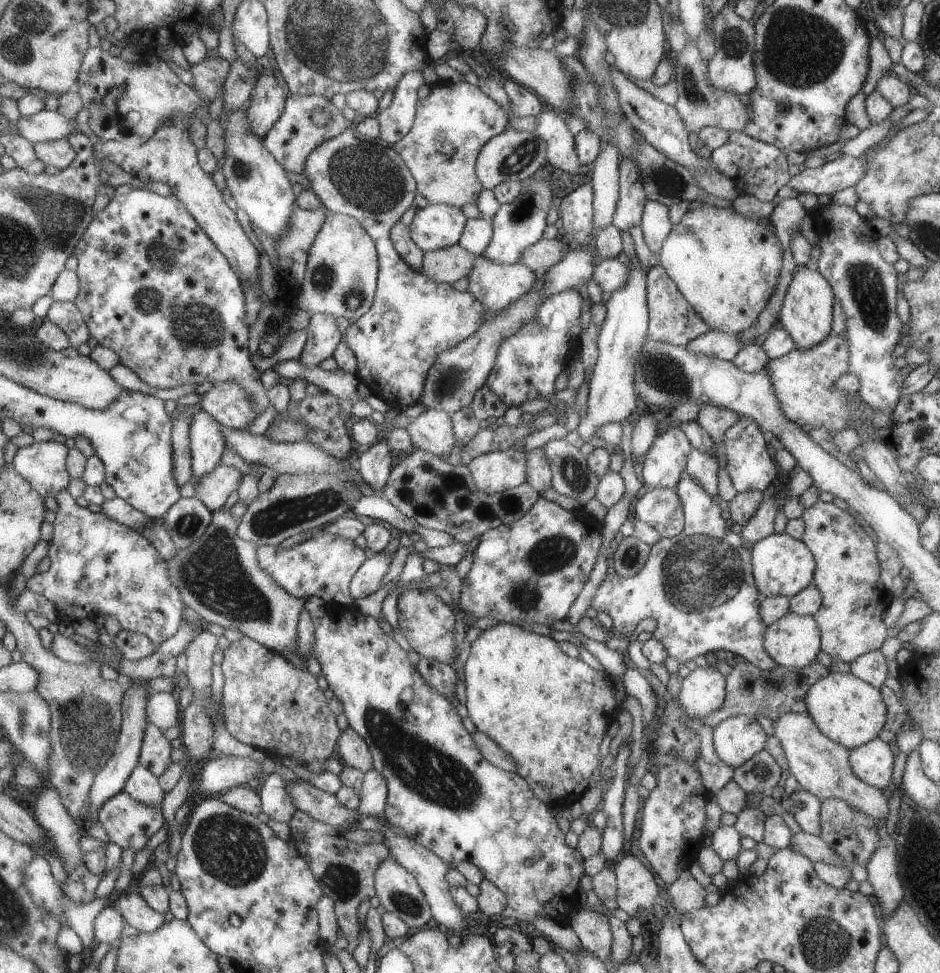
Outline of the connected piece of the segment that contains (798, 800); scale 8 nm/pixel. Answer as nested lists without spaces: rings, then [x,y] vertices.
[[[796,789],[789,797],[794,804],[791,809],[791,816],[806,834],[819,837],[819,810],[821,801],[815,796]]]

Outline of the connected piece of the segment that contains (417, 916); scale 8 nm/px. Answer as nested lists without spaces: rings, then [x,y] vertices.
[[[389,858],[375,870],[374,892],[386,912],[417,929],[431,920],[429,906],[415,878]]]

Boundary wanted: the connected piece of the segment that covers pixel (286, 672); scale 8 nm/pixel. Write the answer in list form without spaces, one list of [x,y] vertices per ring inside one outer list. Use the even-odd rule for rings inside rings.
[[[243,636],[236,642],[231,642],[223,651],[221,662],[223,673],[223,723],[227,732],[237,742],[252,746],[265,755],[280,761],[295,760],[309,772],[323,772],[323,762],[335,756],[337,740],[340,736],[333,712],[329,710],[323,691],[317,686],[316,679],[309,674],[307,668],[299,670],[289,660],[283,660],[273,650],[258,644]]]

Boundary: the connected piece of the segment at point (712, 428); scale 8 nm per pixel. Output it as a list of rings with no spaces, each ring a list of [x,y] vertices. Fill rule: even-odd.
[[[706,402],[699,406],[696,422],[709,434],[714,445],[717,445],[721,465],[724,463],[723,446],[719,446],[719,444],[721,444],[721,440],[723,440],[724,433],[733,426],[737,420],[739,420],[739,415],[725,408],[717,407]]]

